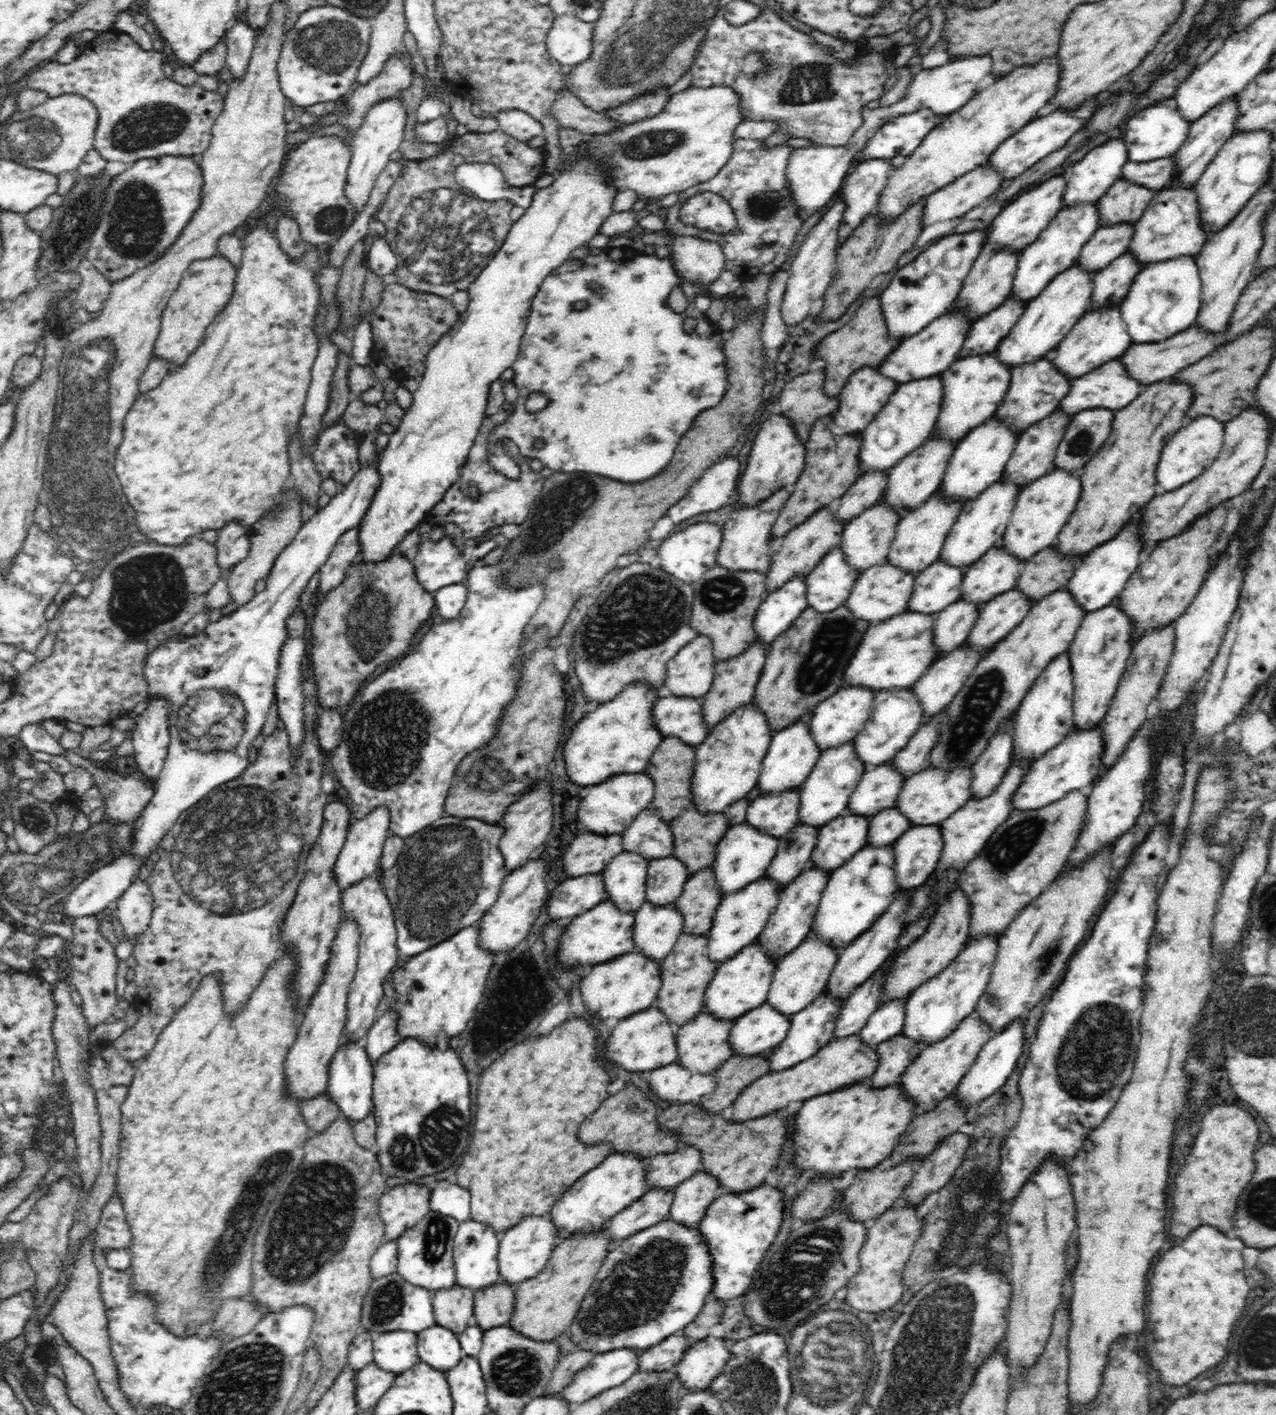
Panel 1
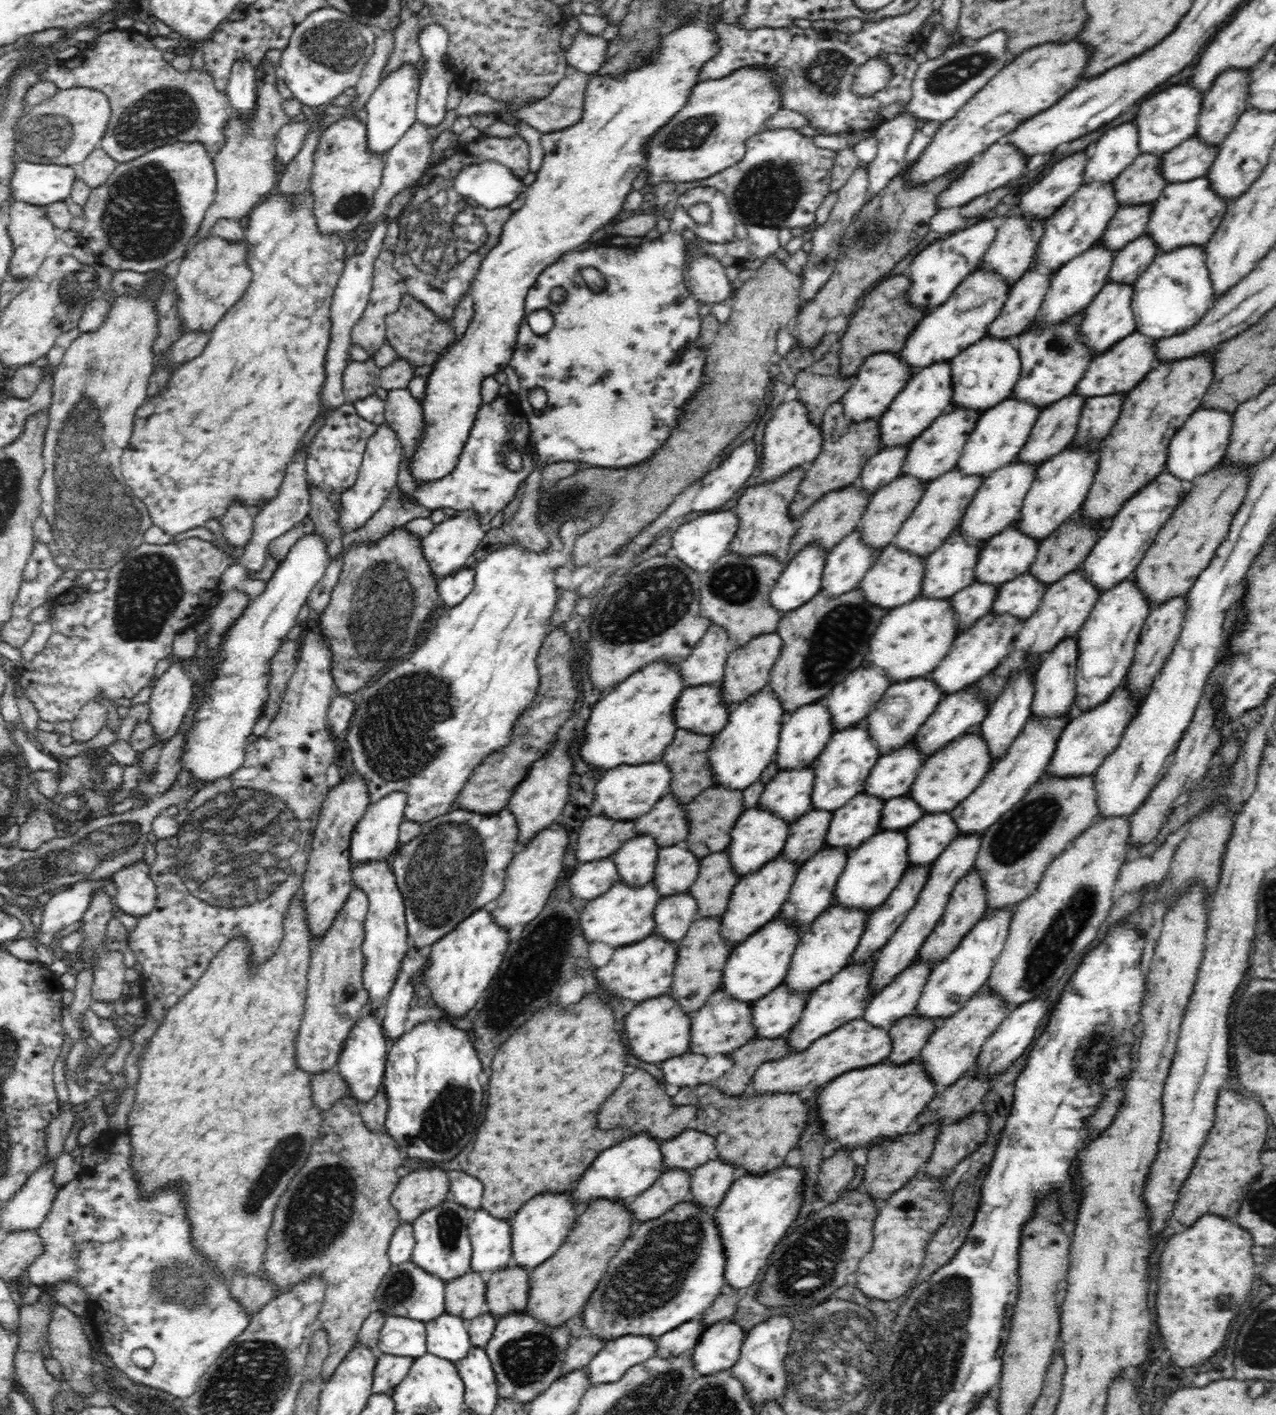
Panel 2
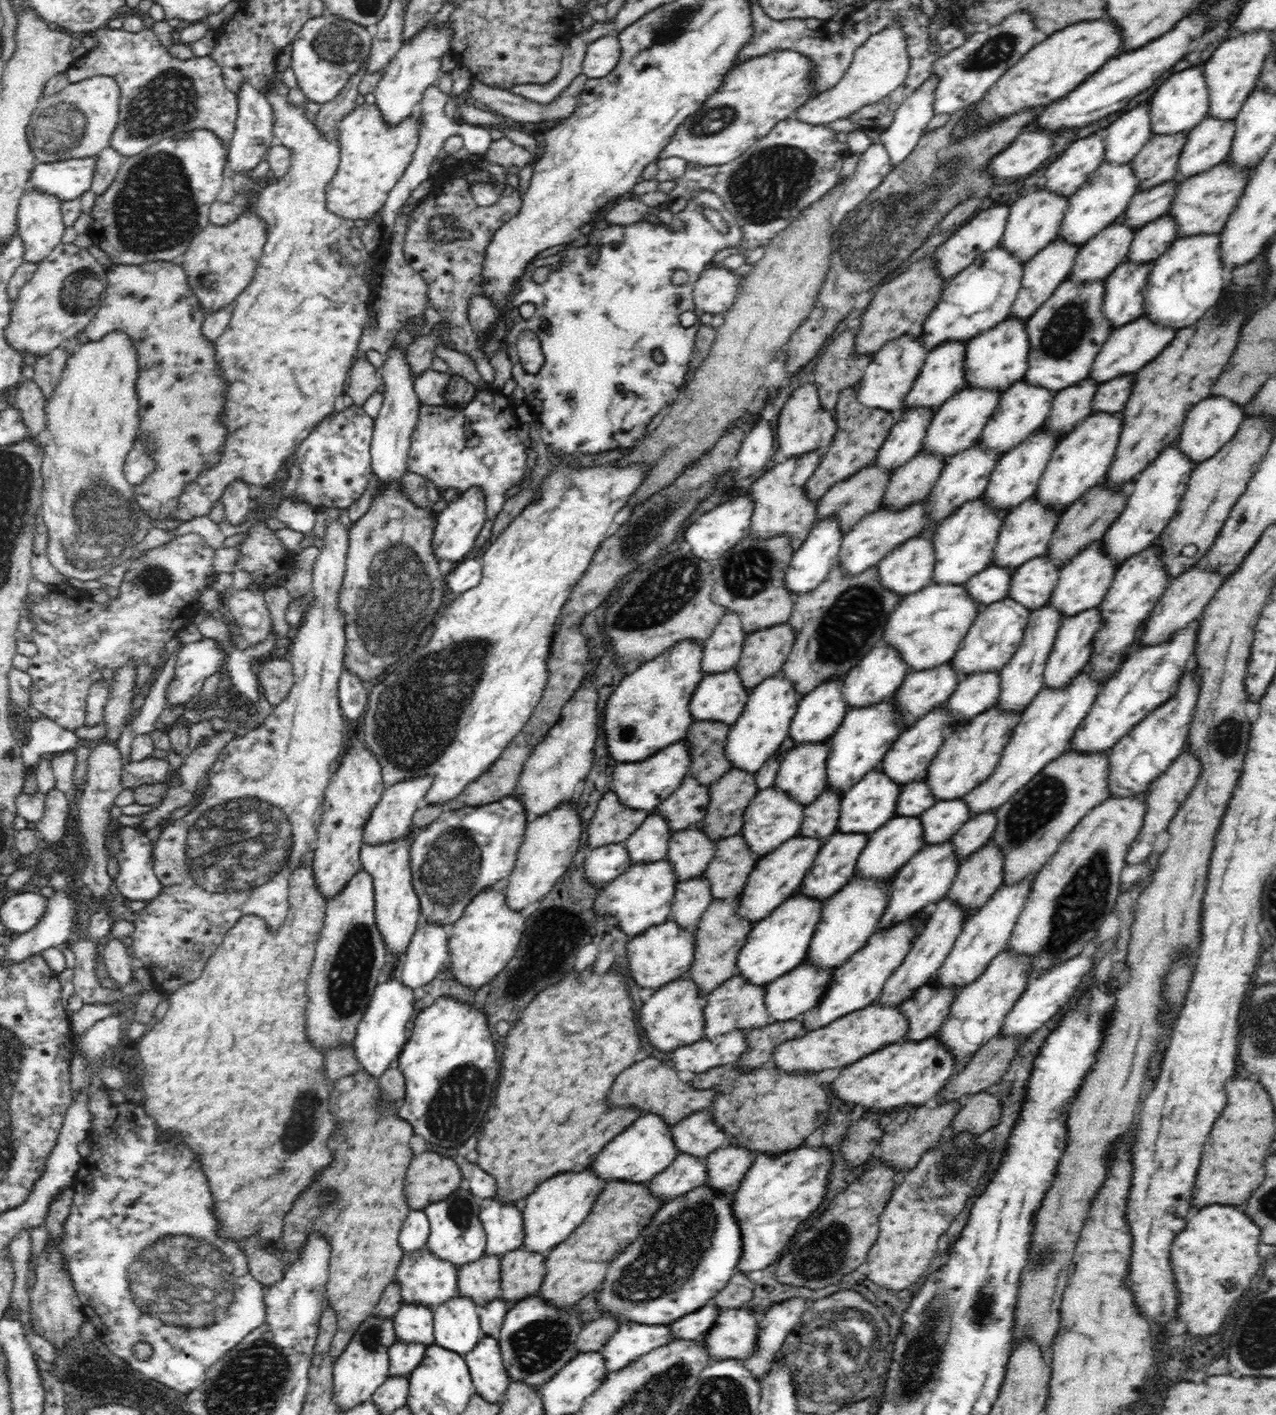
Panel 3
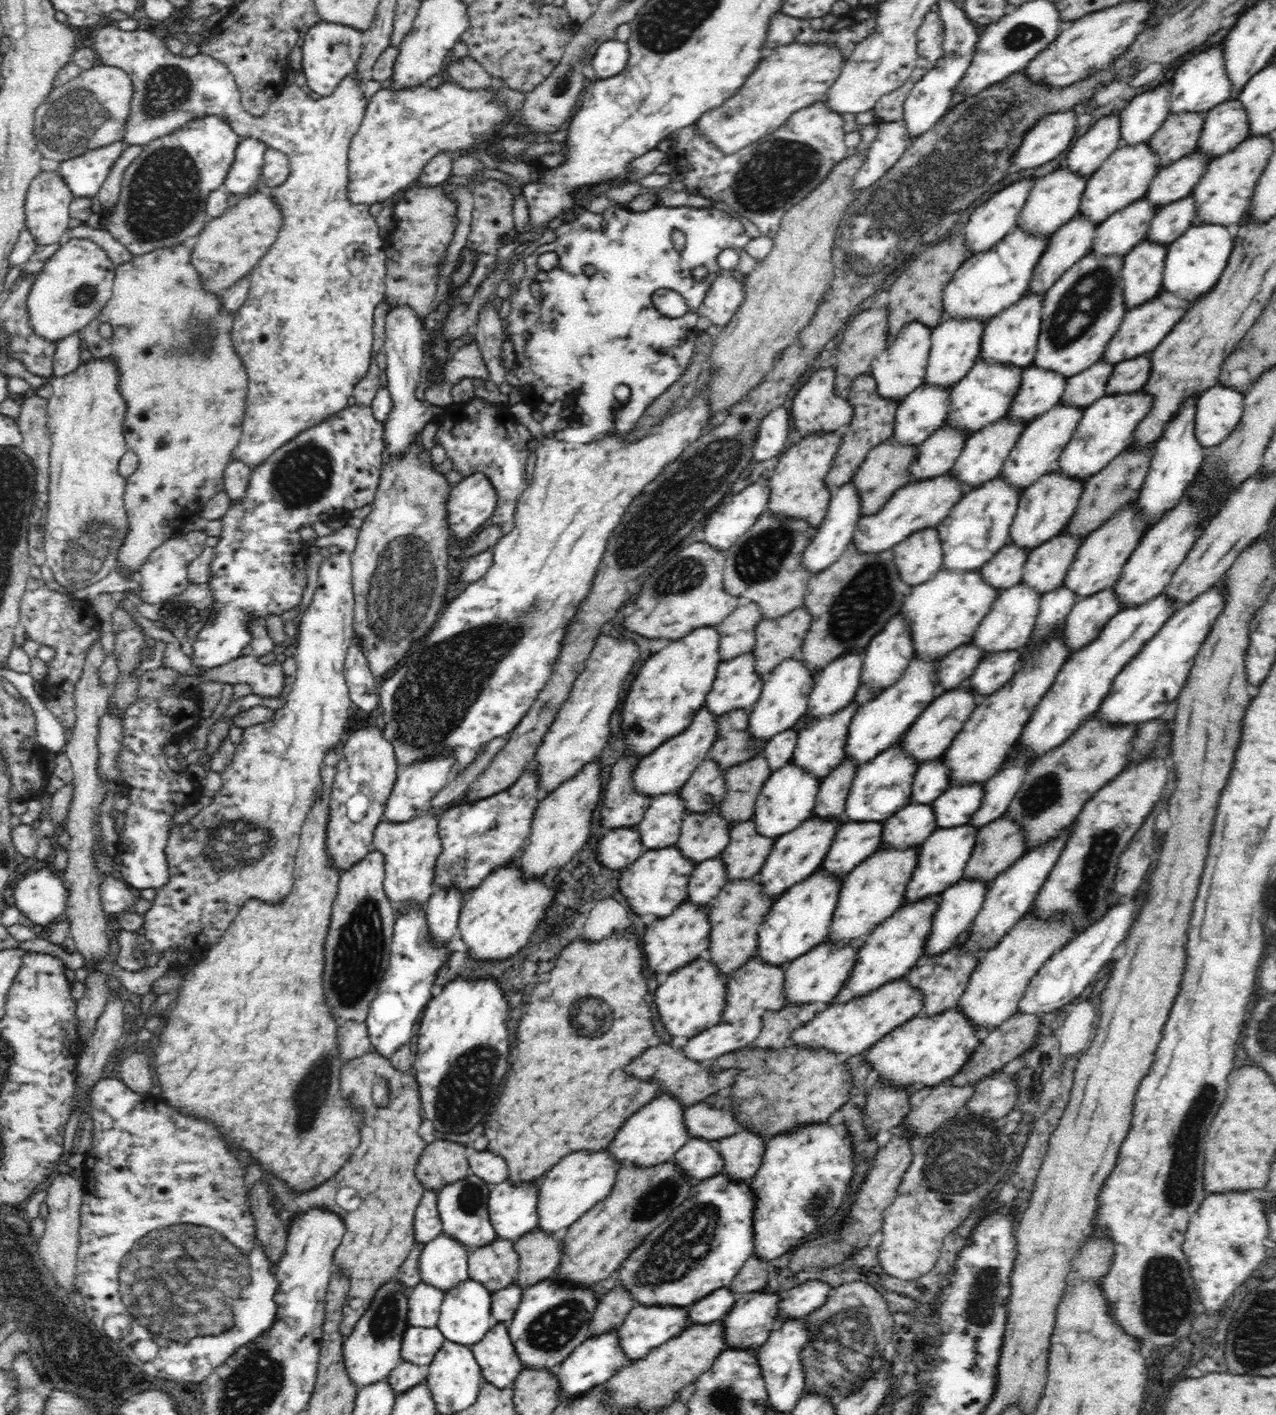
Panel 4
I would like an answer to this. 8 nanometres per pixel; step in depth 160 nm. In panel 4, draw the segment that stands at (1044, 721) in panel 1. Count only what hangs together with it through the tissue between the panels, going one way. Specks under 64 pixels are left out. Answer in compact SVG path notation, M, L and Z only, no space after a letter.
M1106 587L1096 594L1078 599L1068 614L1064 628L1066 643L1072 653L1096 638L1102 626L1121 610L1120 603L1120 595L1114 587Z

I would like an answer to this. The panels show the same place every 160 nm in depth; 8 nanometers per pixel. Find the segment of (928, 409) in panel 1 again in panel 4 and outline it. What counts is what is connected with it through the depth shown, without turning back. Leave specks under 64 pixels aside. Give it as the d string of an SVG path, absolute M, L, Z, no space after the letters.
M972 317L944 318L938 326L931 330L931 349L925 372L924 383L928 386L951 388L968 374L979 356L982 348L983 332L988 319Z

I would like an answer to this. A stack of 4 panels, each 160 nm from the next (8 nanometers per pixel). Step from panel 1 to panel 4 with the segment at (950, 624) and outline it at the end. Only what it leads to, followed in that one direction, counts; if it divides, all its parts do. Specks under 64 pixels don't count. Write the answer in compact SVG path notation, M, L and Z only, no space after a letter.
M1014 543L1008 544L978 569L991 586L1003 591L1021 582L1029 552Z

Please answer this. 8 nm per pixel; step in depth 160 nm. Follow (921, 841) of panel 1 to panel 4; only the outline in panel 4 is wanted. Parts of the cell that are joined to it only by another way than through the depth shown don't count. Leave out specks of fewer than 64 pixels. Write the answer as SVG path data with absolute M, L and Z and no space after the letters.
M982 784L952 785L931 802L939 828L969 824L970 817L980 808L984 794Z

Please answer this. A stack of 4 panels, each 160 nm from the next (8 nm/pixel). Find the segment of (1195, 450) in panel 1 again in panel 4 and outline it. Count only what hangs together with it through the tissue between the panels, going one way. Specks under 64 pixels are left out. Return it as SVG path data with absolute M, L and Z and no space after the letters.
M1217 384L1198 396L1195 434L1207 450L1228 438L1243 416L1244 391Z

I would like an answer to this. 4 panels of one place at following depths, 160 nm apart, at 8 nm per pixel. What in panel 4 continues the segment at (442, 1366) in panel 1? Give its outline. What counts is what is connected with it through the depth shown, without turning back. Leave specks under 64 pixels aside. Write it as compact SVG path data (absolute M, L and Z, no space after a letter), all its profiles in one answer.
M468 1278L464 1282L457 1283L444 1295L437 1326L443 1331L444 1338L450 1342L463 1343L470 1347L492 1328L494 1315L491 1310L492 1292L478 1279Z

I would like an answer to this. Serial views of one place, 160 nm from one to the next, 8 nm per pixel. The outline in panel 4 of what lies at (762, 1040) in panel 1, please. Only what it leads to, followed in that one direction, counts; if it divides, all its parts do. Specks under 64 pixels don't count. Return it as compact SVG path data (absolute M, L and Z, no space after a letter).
M819 944L786 965L784 974L784 994L789 1004L810 1004L810 1002L830 1003L851 980L855 966L859 964L860 950L836 948L832 944Z

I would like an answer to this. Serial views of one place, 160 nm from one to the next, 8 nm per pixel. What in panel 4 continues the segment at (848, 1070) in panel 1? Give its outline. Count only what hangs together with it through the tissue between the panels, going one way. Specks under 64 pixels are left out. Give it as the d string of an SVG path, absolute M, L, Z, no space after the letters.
M906 977L890 980L868 994L854 995L845 1001L828 1003L805 1026L791 1034L791 1044L826 1048L838 1056L856 1056L871 1049L883 1036L909 1022L923 1011L923 990L910 986Z

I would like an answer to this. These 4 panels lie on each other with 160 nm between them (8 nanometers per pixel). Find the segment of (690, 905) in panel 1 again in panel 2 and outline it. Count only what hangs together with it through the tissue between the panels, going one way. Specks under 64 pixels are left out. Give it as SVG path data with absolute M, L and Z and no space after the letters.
M727 850L704 856L697 879L687 890L696 899L698 916L722 916L739 880L740 876L733 871Z

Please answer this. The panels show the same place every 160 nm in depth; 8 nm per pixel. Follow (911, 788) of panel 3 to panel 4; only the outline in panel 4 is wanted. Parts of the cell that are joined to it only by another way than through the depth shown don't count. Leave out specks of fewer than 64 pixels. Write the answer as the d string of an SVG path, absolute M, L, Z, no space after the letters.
M942 757L924 762L915 774L910 803L931 804L951 787L949 770Z

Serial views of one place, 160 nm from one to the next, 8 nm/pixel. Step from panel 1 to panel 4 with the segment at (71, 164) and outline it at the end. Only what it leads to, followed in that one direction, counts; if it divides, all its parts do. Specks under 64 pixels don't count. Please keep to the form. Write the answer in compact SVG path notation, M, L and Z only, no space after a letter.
M97 62L90 70L83 71L62 86L56 86L51 90L47 100L35 110L35 136L43 158L67 161L86 151L124 139L132 100L134 100L134 83L127 72L119 67L106 66Z

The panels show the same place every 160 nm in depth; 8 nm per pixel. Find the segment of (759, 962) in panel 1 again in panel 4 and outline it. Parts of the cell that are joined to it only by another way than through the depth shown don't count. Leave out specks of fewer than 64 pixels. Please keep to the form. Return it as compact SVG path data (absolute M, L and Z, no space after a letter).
M820 867L802 882L788 888L784 894L774 900L762 929L759 930L759 949L756 950L754 958L770 966L780 967L792 963L816 947L828 936L828 931L834 922L840 888L842 888L842 877L830 873L824 867Z

